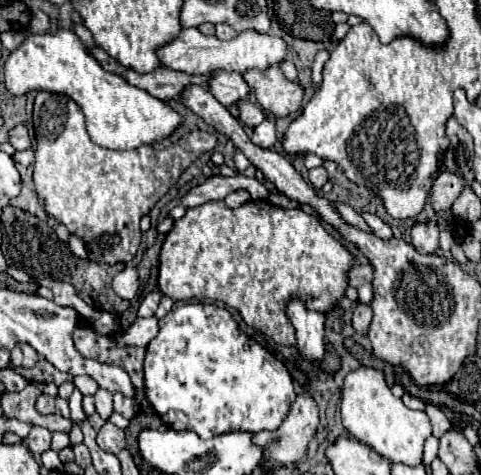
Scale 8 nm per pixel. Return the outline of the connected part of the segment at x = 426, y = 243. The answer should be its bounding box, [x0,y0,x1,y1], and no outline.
[411,223,439,255]

